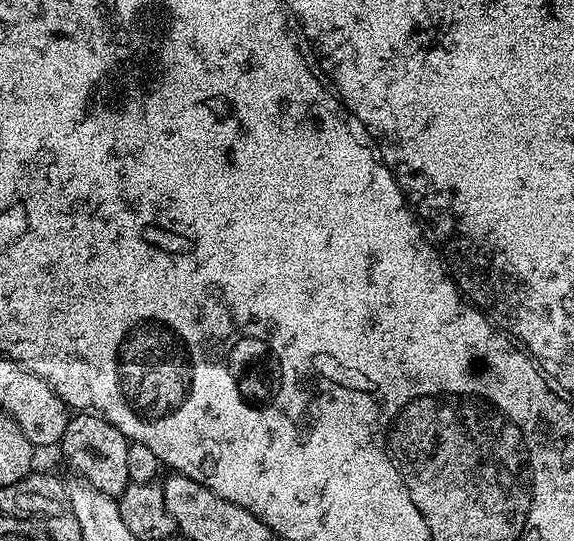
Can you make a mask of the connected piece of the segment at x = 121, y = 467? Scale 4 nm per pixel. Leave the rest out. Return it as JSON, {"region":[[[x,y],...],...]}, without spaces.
{"region":[[[79,412],[71,417],[65,428],[61,451],[82,481],[105,494],[118,496],[129,485],[128,445],[127,437],[117,432],[109,420],[94,412]]]}

